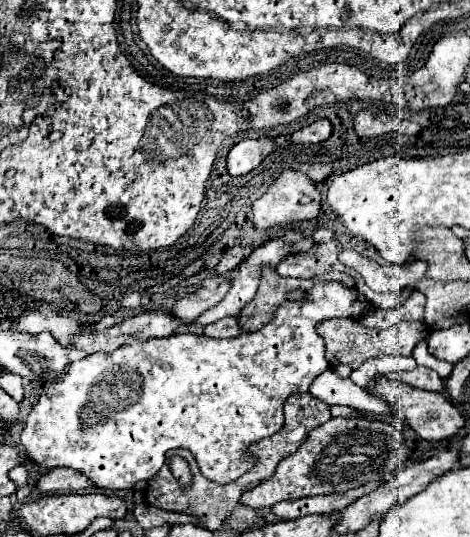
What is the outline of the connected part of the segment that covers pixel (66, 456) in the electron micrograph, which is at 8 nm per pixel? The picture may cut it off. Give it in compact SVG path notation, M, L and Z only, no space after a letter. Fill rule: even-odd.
M329 281L329 283L317 283L309 295L307 295L307 301L303 303L297 303L297 301L285 301L279 305L279 309L275 311L273 319L269 323L265 323L259 331L255 333L241 333L239 337L233 337L233 339L209 339L209 337L203 337L203 335L169 335L169 337L163 337L163 339L149 339L149 341L129 341L127 345L119 347L117 351L113 353L93 353L93 355L87 355L79 361L73 361L69 365L69 371L67 375L59 381L59 383L53 383L49 385L39 401L33 405L29 417L27 417L27 423L25 423L25 429L21 431L21 443L27 451L27 457L41 465L41 467L47 467L47 469L55 469L55 467L71 467L79 473L85 473L85 477L89 477L89 481L93 481L95 487L99 489L133 489L133 485L137 481L147 481L151 479L165 463L165 455L167 451L171 449L177 449L177 447L187 447L195 457L197 457L197 463L199 463L199 469L201 473L215 481L215 483L231 483L235 481L237 477L241 477L245 471L249 471L253 467L253 457L249 457L245 453L247 445L263 439L263 437L269 437L273 433L277 433L283 425L283 403L285 399L291 395L291 393L299 393L299 391L309 391L309 385L313 383L313 379L317 375L321 375L325 369L329 369L329 363L325 359L325 349L323 349L323 341L321 337L315 333L315 327L317 323L325 321L325 319L333 319L333 317L365 317L373 313L369 301L357 291L357 289L347 289L345 285L341 283L335 283L335 281Z

